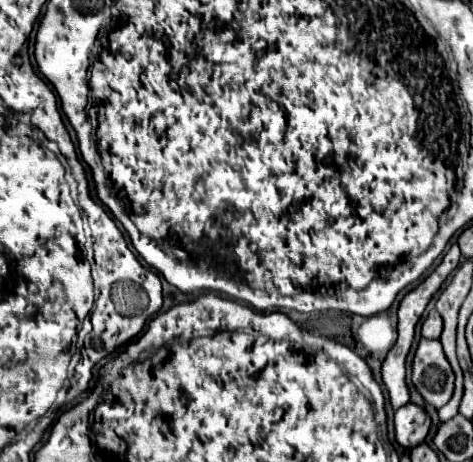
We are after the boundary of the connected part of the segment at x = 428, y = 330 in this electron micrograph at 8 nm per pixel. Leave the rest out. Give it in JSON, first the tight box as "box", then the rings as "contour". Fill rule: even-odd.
{"box":[421,311,443,339],"contour":[[[431,311],[421,327],[421,335],[427,339],[437,339],[441,337],[441,331],[443,331],[443,317],[437,311]]]}

